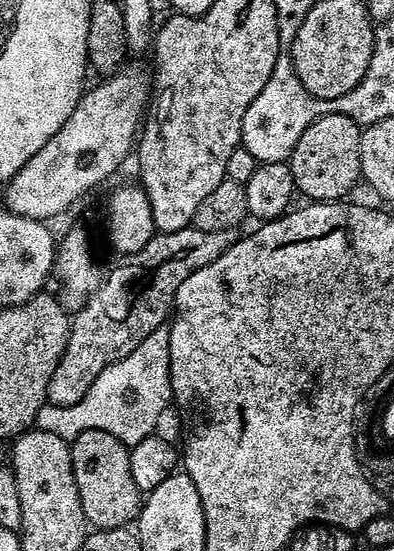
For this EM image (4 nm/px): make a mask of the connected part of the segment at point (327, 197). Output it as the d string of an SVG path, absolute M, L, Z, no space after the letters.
M328 113L325 117L320 117L314 123L310 123L310 127L306 127L306 131L302 131L302 139L298 139L298 143L294 147L290 164L292 174L294 175L294 183L297 190L301 194L305 193L305 198L311 199L313 202L330 201L339 202L352 188L356 185L356 180L361 180L360 171L360 135L362 129L357 125L353 117L348 117L344 113Z

